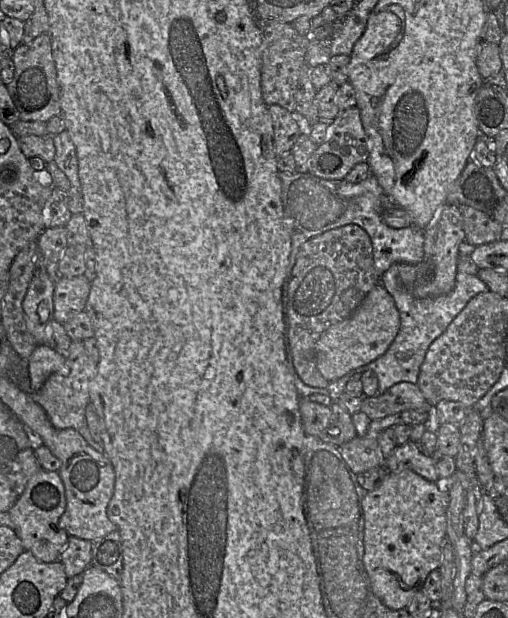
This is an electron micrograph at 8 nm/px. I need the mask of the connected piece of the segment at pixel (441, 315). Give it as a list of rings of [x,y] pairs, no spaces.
[[[466,241],[459,246],[455,286],[451,292],[444,295],[420,299],[413,296],[415,265],[394,263],[384,272],[380,277],[380,283],[394,299],[400,315],[400,327],[387,351],[369,364],[356,368],[352,374],[349,374],[352,380],[360,380],[363,372],[372,370],[378,379],[377,394],[383,394],[396,383],[417,383],[420,367],[431,343],[447,329],[471,298],[478,293],[489,291],[487,285],[478,278],[478,267],[469,256],[473,248],[475,247],[470,246]]]

